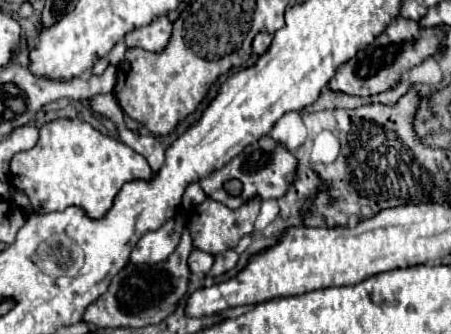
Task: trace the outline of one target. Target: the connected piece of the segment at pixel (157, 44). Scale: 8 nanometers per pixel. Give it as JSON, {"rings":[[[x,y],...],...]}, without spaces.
{"rings":[[[160,16],[154,22],[128,32],[124,36],[124,44],[128,48],[144,48],[148,52],[160,52],[168,44],[170,34],[172,34],[172,22],[166,16]]]}

